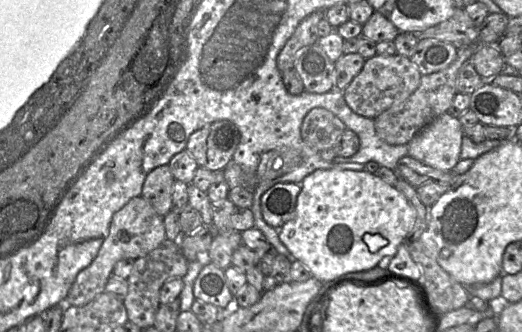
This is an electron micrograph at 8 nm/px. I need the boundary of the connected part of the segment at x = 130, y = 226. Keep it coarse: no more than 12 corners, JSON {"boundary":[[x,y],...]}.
{"boundary":[[142,196],[113,215],[107,238],[76,276],[64,306],[105,291],[118,261],[165,238],[163,217]]}

